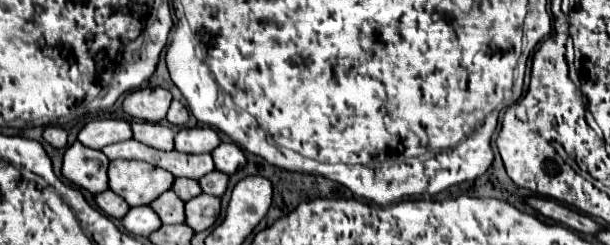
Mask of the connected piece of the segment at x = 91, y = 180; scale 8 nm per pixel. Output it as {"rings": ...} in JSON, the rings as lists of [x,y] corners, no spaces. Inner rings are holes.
{"rings":[[[75,141],[73,145],[67,147],[63,155],[63,167],[61,175],[73,183],[79,189],[85,189],[89,193],[99,193],[109,189],[107,183],[107,165],[109,161],[101,151],[89,149]]]}

